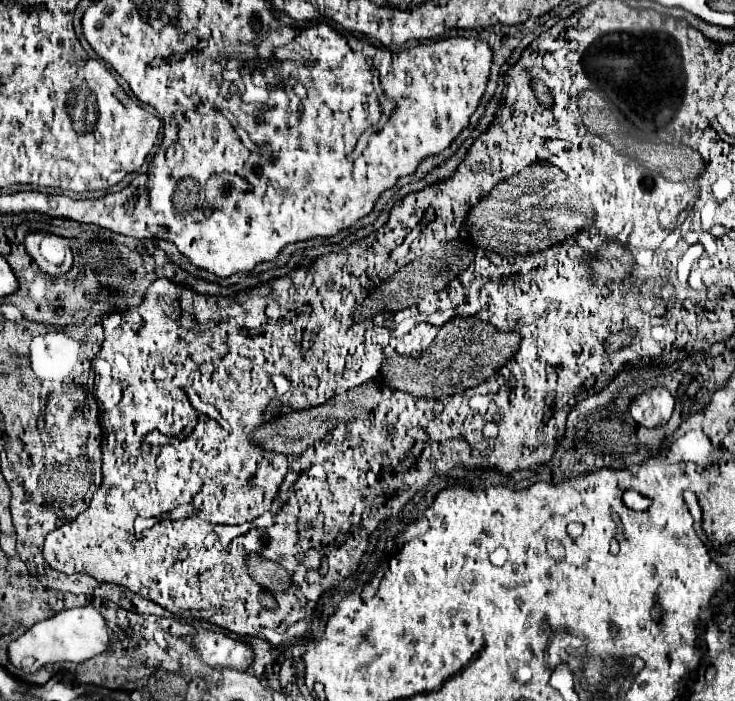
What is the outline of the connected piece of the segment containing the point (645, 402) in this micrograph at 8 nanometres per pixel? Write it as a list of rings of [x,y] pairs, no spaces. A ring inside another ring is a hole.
[[[663,386],[639,392],[629,402],[629,414],[635,422],[643,424],[645,428],[655,428],[657,424],[665,424],[673,414],[675,400],[671,392]]]

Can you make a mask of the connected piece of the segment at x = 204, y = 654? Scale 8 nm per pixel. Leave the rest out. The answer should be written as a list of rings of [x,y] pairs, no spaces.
[[[197,630],[191,634],[195,652],[213,666],[229,666],[235,670],[249,670],[249,664],[253,660],[253,650],[247,642],[231,640],[225,634],[209,632],[209,630]]]

